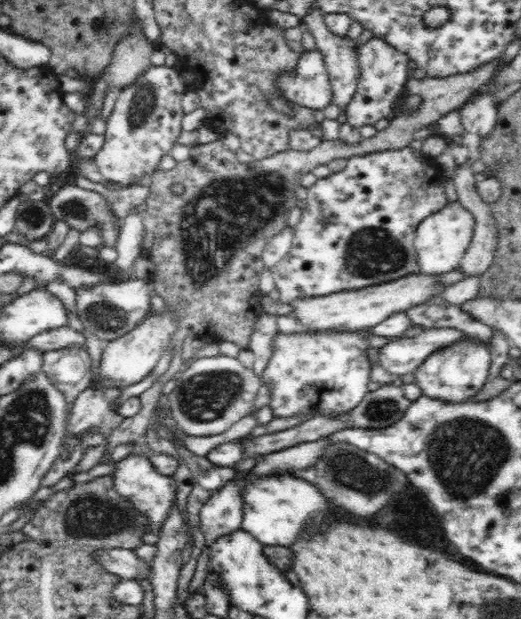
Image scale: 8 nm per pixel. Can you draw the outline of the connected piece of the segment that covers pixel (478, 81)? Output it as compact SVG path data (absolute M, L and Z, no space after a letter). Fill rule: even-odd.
M496 58L485 65L478 66L471 73L455 74L446 78L425 77L415 80L411 77L406 83L401 104L397 112L389 118L387 129L378 132L373 138L364 139L359 144L349 145L337 141L321 141L309 151L287 150L255 163L243 164L235 152L219 148L219 141L196 145L191 156L185 162L179 162L171 170L158 170L148 178L150 194L146 200L147 211L142 214L144 224L143 253L156 264L151 274L151 282L155 285L156 294L166 303L179 305L179 330L175 330L175 338L187 338L193 334L206 342L223 341L237 344L241 349L248 348L254 329L254 322L263 312L264 296L259 291L258 279L264 269L262 250L273 235L288 227L287 220L291 209L297 206L296 191L300 188L299 179L303 174L311 172L319 165L328 165L336 159L351 159L355 156L367 155L376 151L403 149L412 142L413 133L422 127L437 124L437 121L449 112L459 110L478 90L489 87L491 79L498 74L502 66L502 58ZM417 95L423 99L422 105L415 111L404 109L406 98Z

